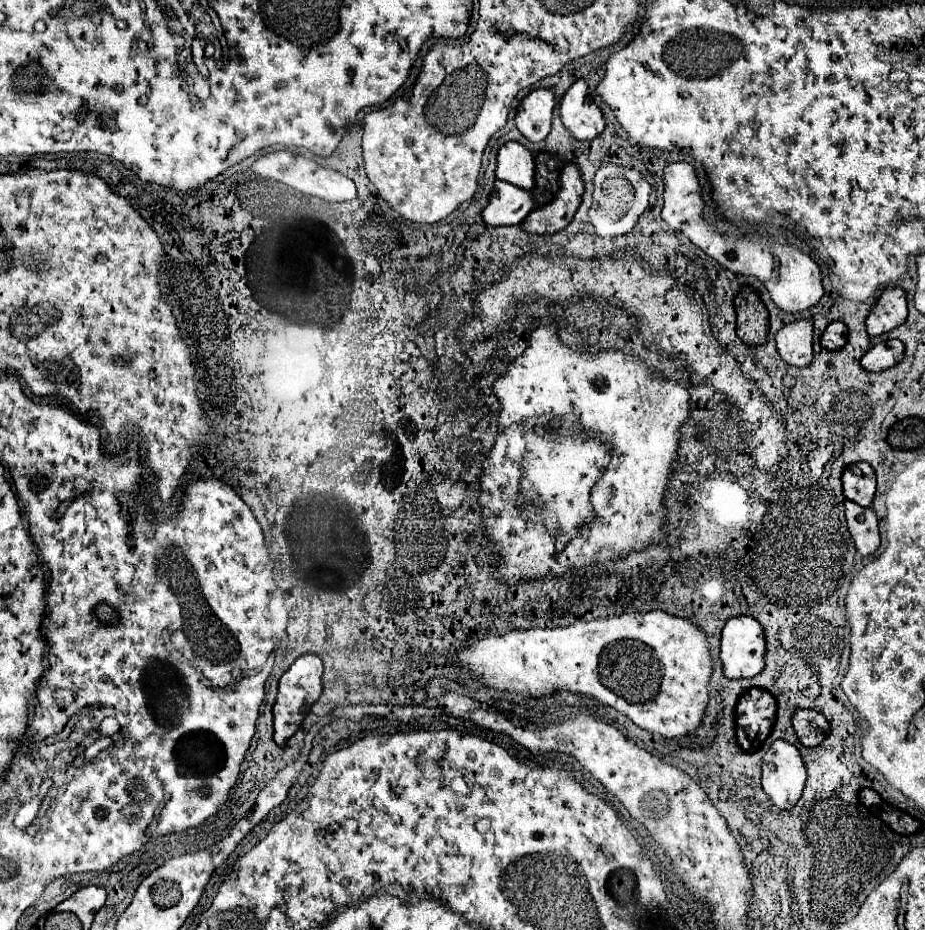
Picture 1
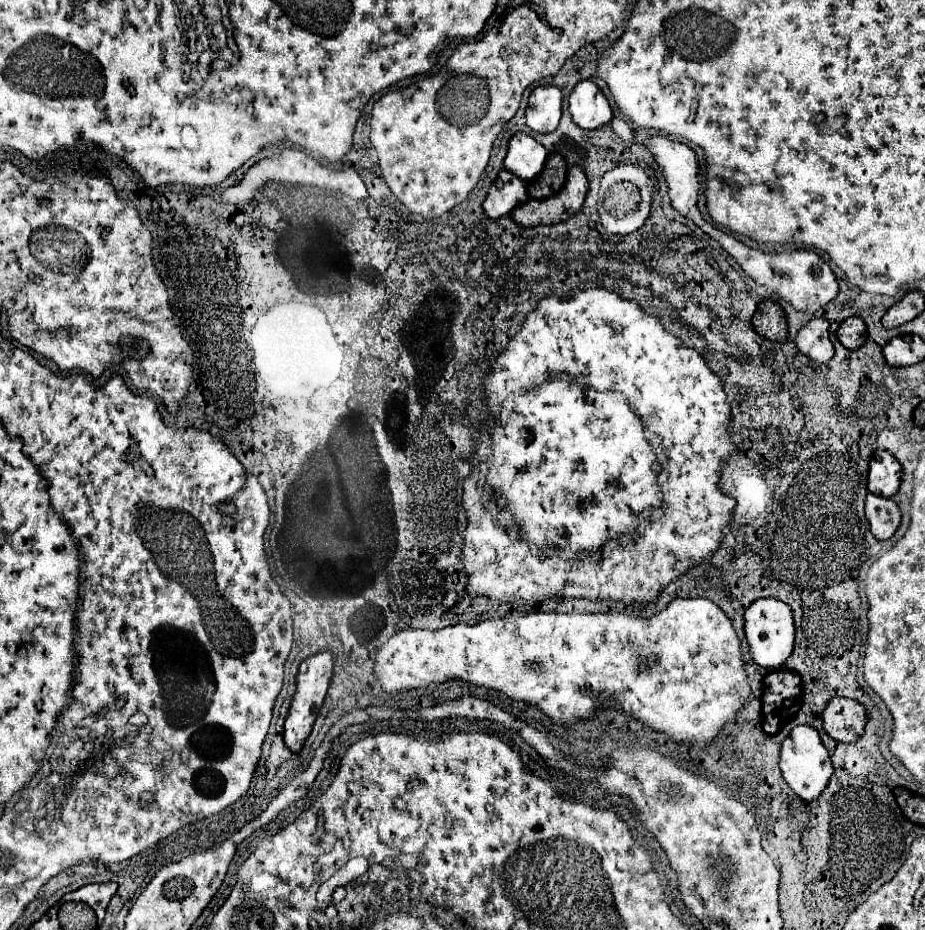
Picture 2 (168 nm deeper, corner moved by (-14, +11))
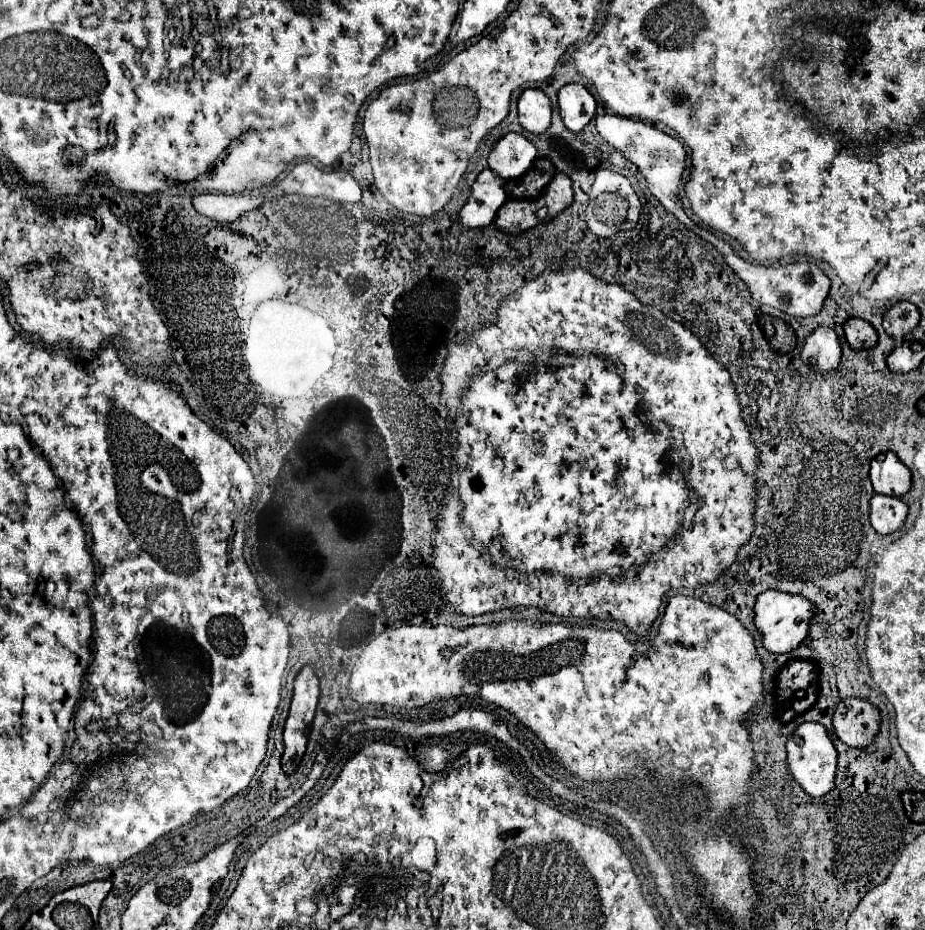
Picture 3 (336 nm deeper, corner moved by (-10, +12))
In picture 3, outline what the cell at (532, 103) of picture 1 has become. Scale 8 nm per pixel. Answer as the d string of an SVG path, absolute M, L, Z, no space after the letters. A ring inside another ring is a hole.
M525 89L519 97L519 123L531 133L543 133L551 123L551 101L541 89Z

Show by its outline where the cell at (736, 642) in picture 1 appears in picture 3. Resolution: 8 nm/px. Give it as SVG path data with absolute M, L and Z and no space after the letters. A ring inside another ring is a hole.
M765 591L757 597L757 603L753 607L755 611L755 627L763 637L763 647L769 653L789 653L793 651L807 635L807 627L809 627L809 619L813 615L813 607L811 603L807 603L807 599L791 595L791 593L781 593L781 591Z

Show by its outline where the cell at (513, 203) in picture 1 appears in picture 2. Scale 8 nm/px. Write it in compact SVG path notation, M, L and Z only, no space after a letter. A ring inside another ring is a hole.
M501 170L487 192L487 198L483 202L483 214L491 220L497 220L509 214L515 206L521 206L525 200L527 200L525 182L511 174L509 170Z

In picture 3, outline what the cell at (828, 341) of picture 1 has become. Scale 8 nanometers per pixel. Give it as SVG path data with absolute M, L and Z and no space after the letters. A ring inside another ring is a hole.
M849 319L849 321L845 321L843 331L845 331L847 343L855 351L859 351L859 349L871 349L877 343L875 329L867 321L863 321L863 319Z

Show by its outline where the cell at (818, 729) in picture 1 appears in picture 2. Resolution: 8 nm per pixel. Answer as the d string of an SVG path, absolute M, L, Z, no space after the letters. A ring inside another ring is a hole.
M835 698L823 710L823 726L837 742L855 742L867 724L867 710L857 700Z

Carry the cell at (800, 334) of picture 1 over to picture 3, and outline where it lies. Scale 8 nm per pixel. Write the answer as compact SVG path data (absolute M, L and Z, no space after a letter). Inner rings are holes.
M817 327L803 345L801 351L801 359L811 365L817 367L821 371L831 371L837 369L839 359L841 359L841 345L837 339L837 333L831 327Z

